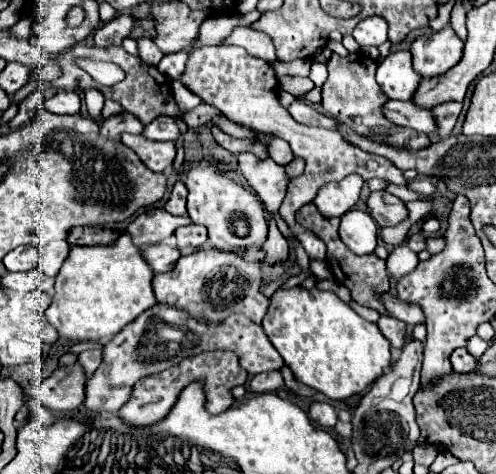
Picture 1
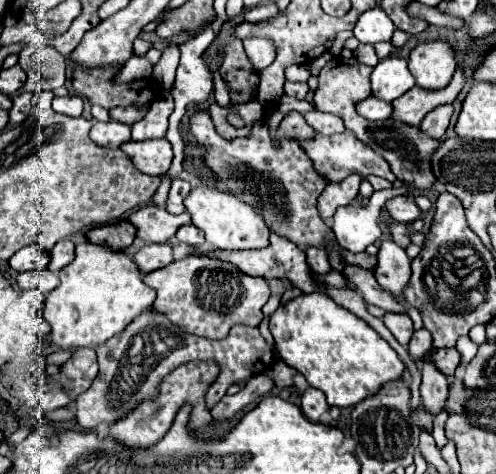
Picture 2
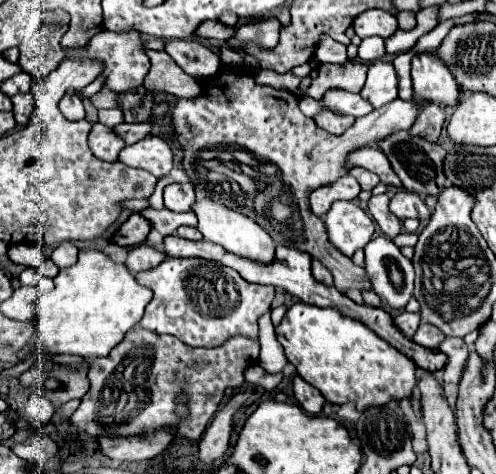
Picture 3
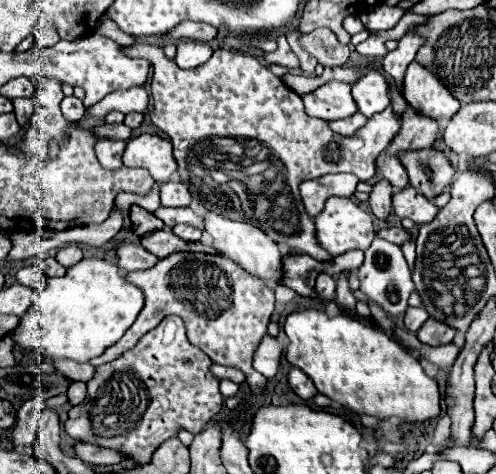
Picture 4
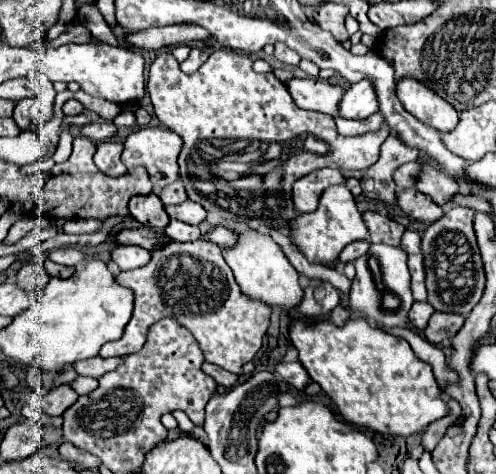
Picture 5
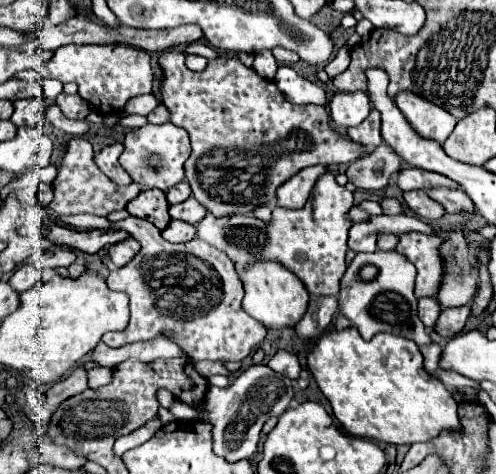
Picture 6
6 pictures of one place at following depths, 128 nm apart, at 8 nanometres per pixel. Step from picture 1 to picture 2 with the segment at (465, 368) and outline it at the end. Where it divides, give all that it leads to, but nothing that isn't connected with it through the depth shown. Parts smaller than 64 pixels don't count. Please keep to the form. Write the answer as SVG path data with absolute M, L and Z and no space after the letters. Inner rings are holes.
M442 348L442 350L432 352L432 360L446 376L454 376L460 364L460 352L456 348Z

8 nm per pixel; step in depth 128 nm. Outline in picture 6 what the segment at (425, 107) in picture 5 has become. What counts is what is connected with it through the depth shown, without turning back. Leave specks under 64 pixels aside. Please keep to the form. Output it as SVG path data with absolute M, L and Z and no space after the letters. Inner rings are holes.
M402 90L396 94L394 102L398 104L400 112L408 118L412 128L424 138L444 142L456 126L456 118L452 114L414 92Z

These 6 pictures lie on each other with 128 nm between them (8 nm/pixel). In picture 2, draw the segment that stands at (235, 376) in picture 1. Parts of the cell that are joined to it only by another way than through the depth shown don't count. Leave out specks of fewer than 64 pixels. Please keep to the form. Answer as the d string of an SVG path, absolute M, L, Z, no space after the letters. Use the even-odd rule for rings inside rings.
M196 360L196 362L188 362L178 366L174 372L170 372L168 376L162 378L158 394L152 400L144 400L142 404L138 404L130 414L126 414L124 418L120 418L120 422L114 422L110 426L110 434L116 436L116 440L120 440L120 444L130 446L130 448L148 448L152 444L156 444L172 426L176 412L182 408L182 404L190 402L192 404L192 420L190 426L192 428L202 428L206 424L212 422L212 414L206 406L206 392L208 386L218 378L220 374L220 366L214 360Z

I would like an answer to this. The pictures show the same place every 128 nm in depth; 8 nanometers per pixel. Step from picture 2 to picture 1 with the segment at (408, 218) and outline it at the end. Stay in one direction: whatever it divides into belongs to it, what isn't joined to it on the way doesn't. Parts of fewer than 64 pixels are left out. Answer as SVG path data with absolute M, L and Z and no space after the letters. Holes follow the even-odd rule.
M372 192L368 202L368 212L374 218L374 222L384 228L384 226L396 226L404 220L404 216L408 216L404 202L396 196L392 196L390 192Z

